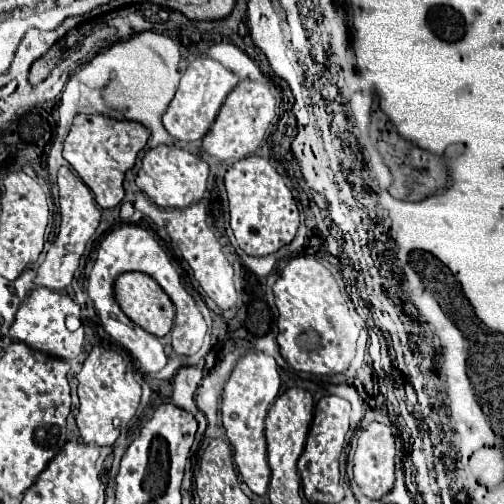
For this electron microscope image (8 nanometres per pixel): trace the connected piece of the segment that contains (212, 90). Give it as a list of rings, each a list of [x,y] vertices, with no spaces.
[[[197,57],[193,63],[189,63],[185,75],[181,77],[177,95],[173,97],[173,101],[167,107],[167,113],[163,115],[163,125],[169,131],[169,135],[179,141],[201,139],[211,129],[221,105],[225,103],[225,97],[233,91],[237,83],[237,75],[227,71],[219,61],[211,57]]]

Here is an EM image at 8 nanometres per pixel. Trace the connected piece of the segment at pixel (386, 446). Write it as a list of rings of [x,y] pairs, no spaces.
[[[371,423],[359,435],[353,457],[353,479],[369,499],[381,499],[391,491],[395,475],[395,437],[383,423]]]

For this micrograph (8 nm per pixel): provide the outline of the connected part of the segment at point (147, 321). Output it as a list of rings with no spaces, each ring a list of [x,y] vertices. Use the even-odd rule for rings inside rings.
[[[123,273],[115,281],[115,299],[121,307],[121,311],[141,329],[149,331],[151,335],[165,337],[173,327],[173,303],[167,297],[167,293],[161,289],[159,283],[155,283],[145,273]]]

